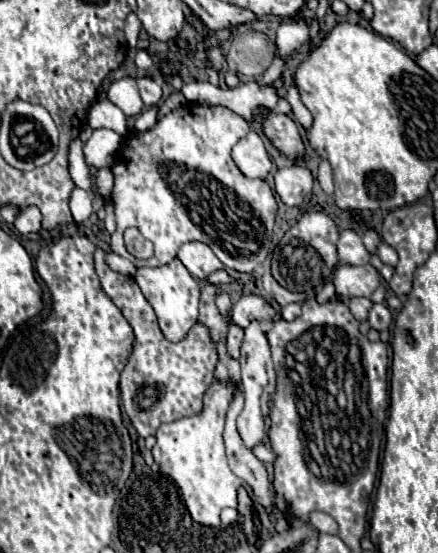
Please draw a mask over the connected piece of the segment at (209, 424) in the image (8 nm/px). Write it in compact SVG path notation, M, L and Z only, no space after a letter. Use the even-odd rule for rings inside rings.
M216 382L208 388L206 402L202 414L192 418L180 418L170 424L162 424L156 432L156 446L152 448L154 462L160 466L160 472L170 476L184 498L184 504L196 524L218 528L222 508L237 508L238 488L242 480L228 468L222 430L224 430L224 414L228 402L232 400L232 386L224 382L224 386L216 386Z

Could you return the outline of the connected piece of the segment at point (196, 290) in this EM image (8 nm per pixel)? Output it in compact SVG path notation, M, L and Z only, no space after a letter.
M176 258L168 266L138 268L134 280L140 286L144 298L154 308L156 318L158 318L158 326L160 326L164 338L168 342L180 342L180 340L184 340L186 334L192 330L192 326L198 320L198 298L200 298L200 286L188 274L188 270L184 268L184 264Z

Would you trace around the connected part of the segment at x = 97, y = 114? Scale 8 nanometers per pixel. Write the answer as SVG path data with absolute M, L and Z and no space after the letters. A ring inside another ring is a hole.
M102 98L100 102L96 102L96 106L92 106L92 110L88 110L88 126L94 128L94 124L98 124L102 128L110 128L116 134L120 134L122 138L126 138L130 134L126 114L118 106L112 106L112 102L108 102L108 98Z

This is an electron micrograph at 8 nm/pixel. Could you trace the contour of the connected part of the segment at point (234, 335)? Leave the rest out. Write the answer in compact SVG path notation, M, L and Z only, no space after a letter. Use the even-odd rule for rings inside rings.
M238 324L228 326L228 354L232 354L232 358L240 358L240 344L244 340L244 328L240 328Z

